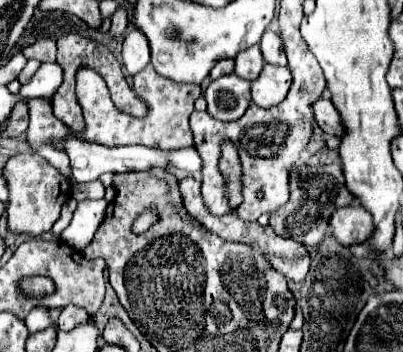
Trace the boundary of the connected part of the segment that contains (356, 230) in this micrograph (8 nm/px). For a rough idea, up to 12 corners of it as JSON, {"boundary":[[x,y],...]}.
{"boundary":[[353,203],[333,213],[331,231],[341,245],[373,235],[371,213]]}

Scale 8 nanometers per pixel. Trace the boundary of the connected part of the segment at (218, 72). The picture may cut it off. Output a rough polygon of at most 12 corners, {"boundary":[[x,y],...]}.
{"boundary":[[221,59],[211,71],[211,79],[233,73],[233,59]]}

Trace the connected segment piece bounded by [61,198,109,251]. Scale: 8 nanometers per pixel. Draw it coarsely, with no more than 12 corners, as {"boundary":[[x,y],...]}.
{"boundary":[[104,198],[78,202],[61,239],[85,249],[101,225]]}

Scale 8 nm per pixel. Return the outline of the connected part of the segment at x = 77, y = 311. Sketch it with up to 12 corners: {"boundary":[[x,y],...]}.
{"boundary":[[67,305],[61,311],[57,325],[71,331],[85,321],[85,309]]}

